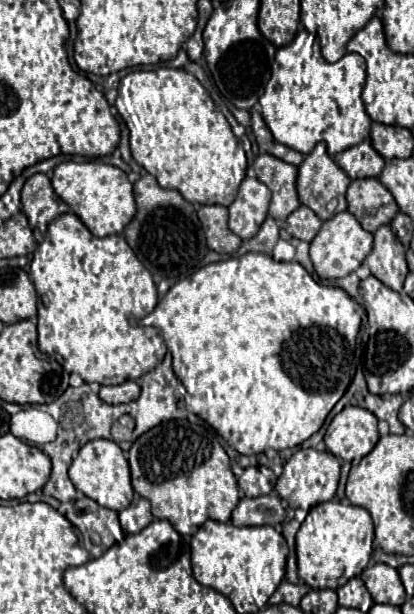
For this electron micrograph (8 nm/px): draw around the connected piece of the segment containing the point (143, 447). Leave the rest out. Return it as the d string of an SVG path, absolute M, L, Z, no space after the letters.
M190 421L160 423L134 441L128 451L128 463L134 491L152 503L156 519L170 521L180 535L194 535L208 519L230 521L230 513L240 501L230 459L218 443L216 431L208 425Z

